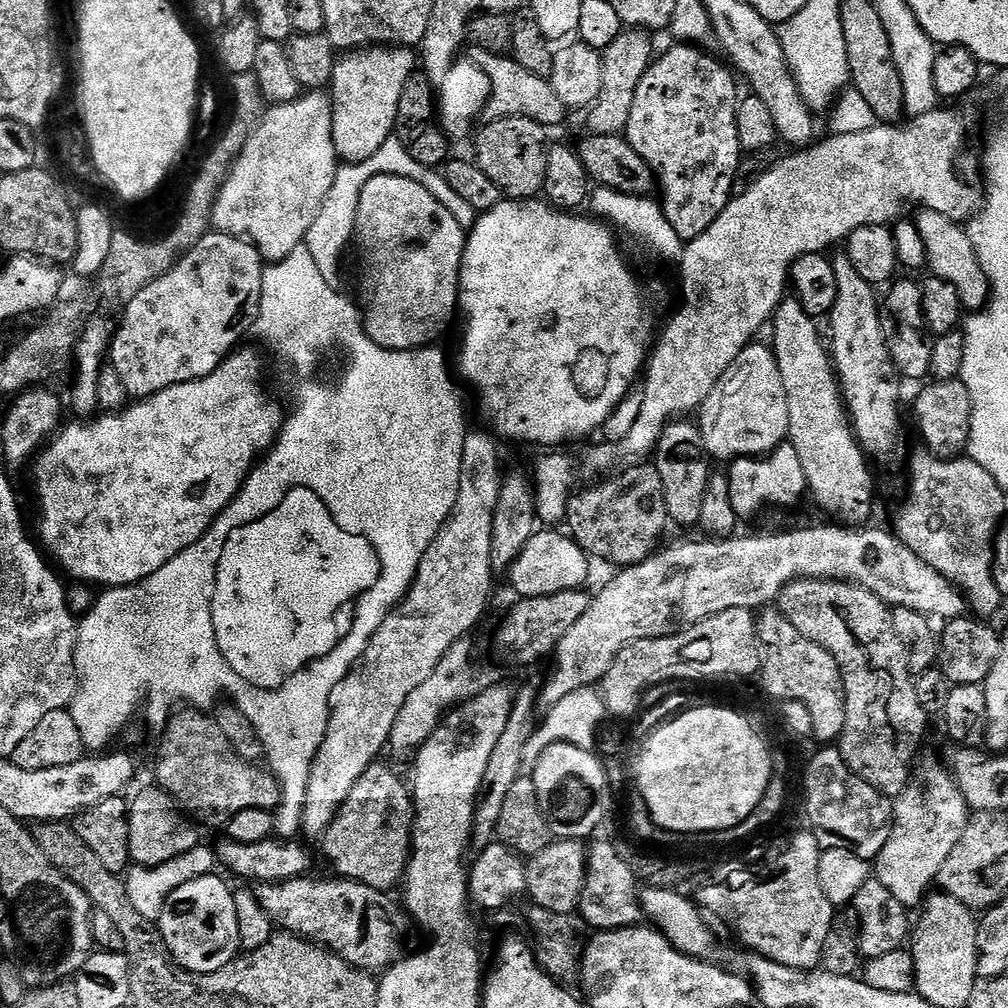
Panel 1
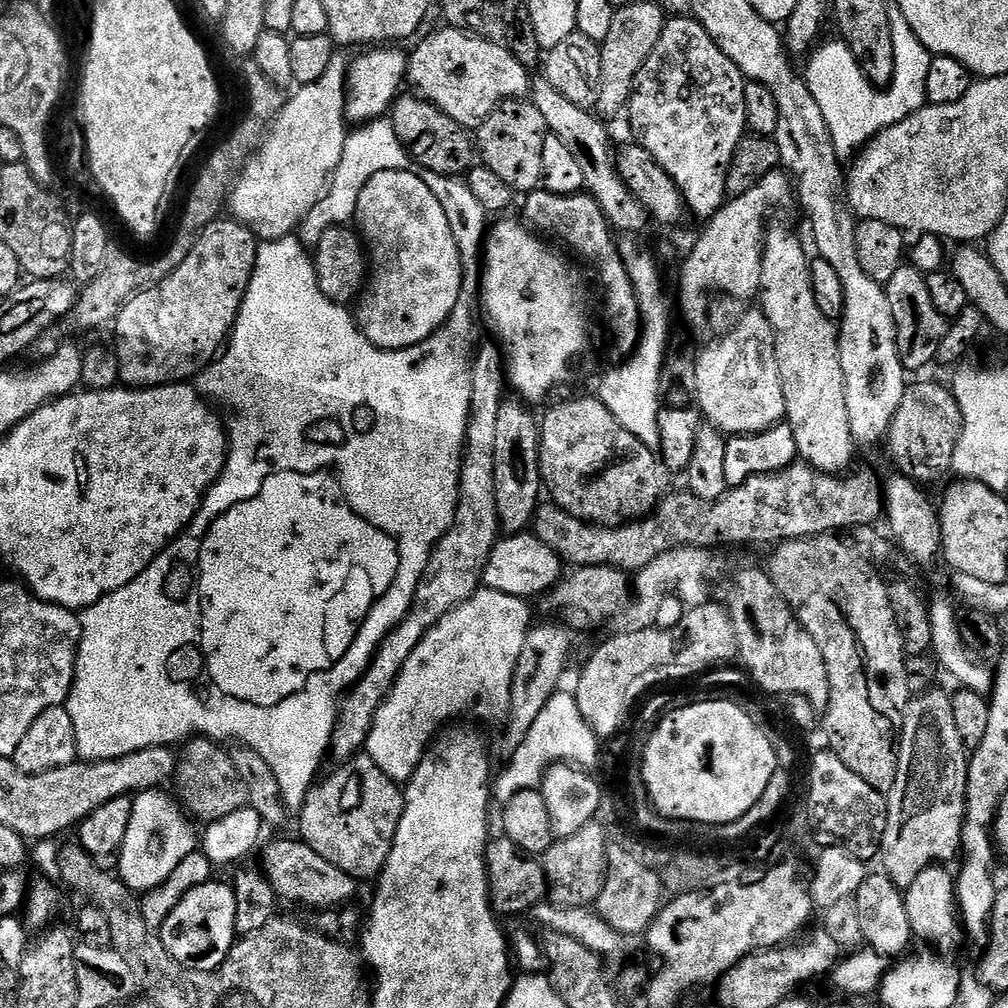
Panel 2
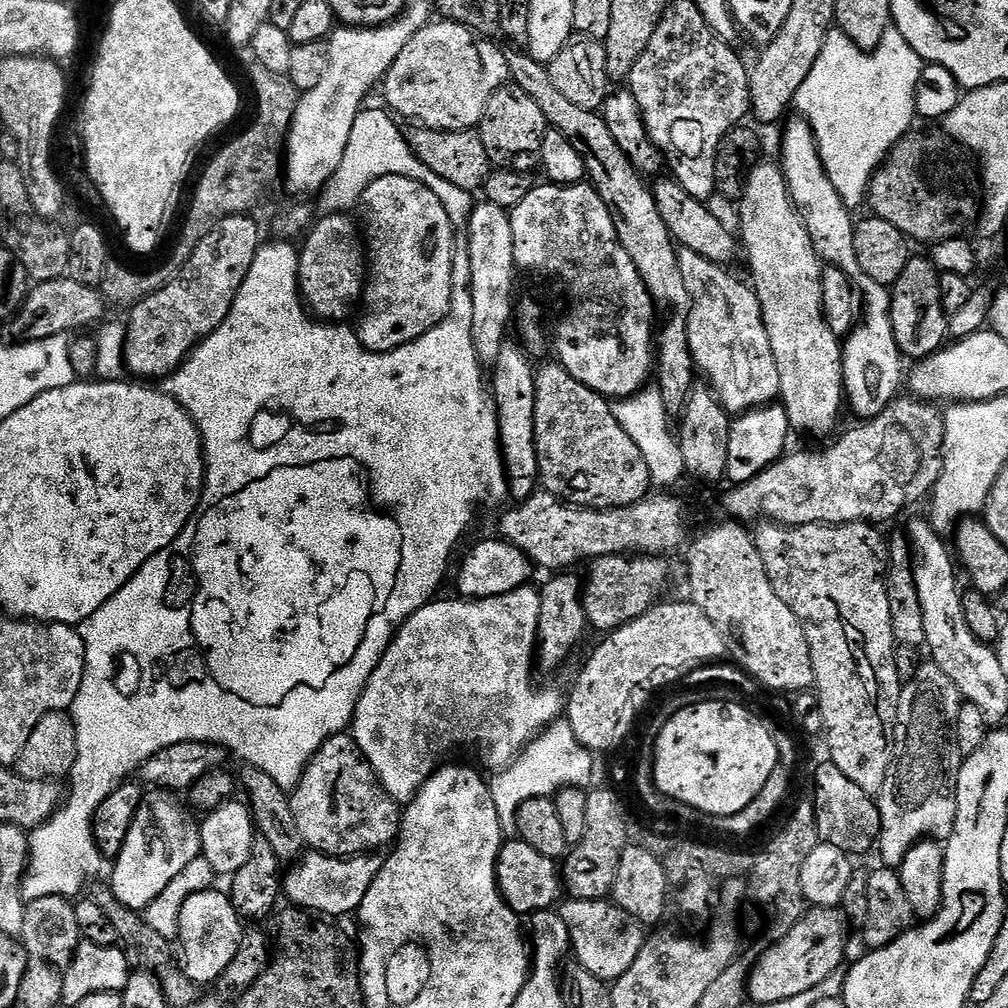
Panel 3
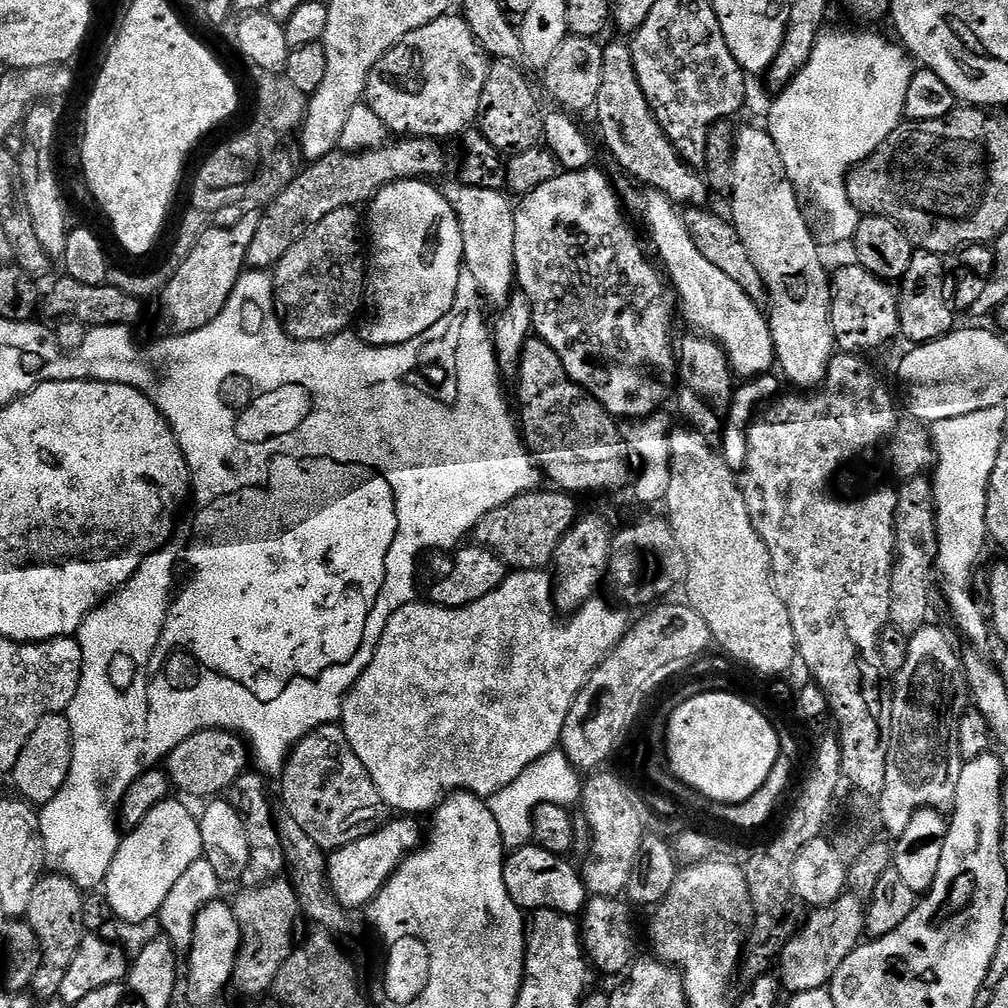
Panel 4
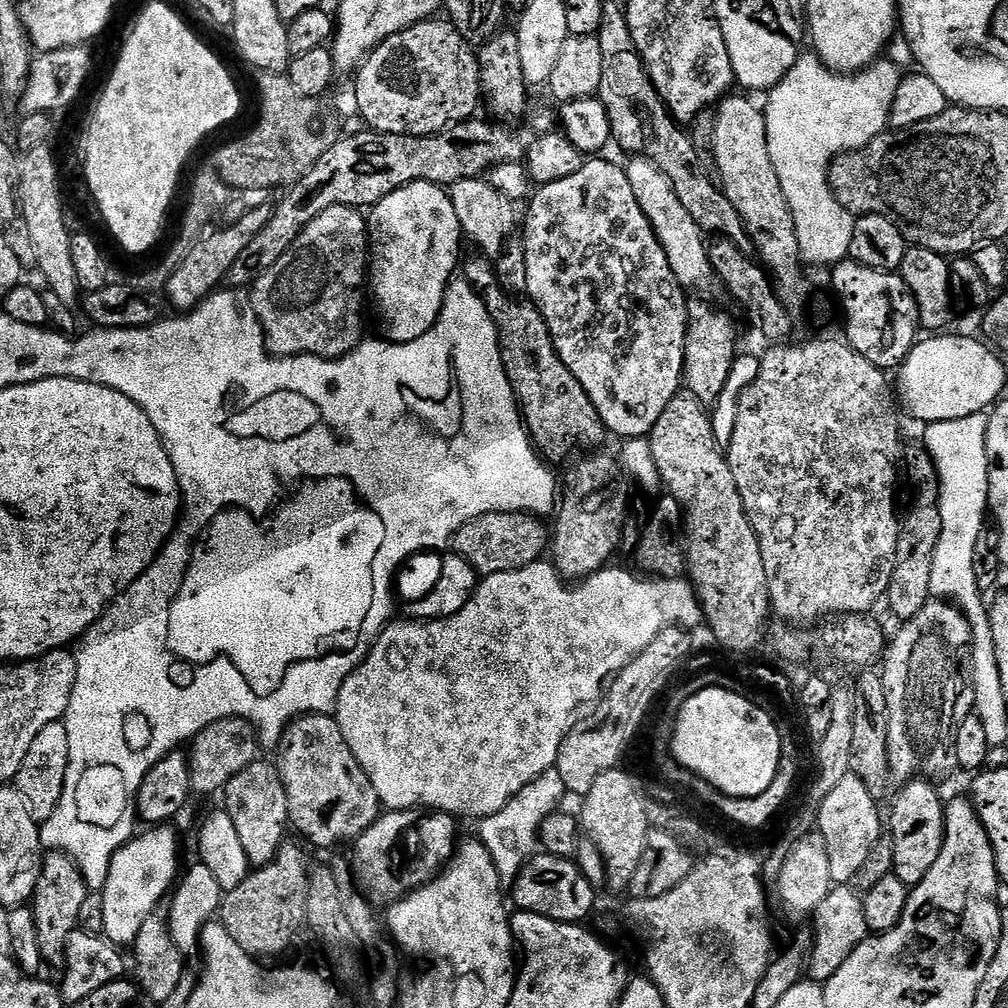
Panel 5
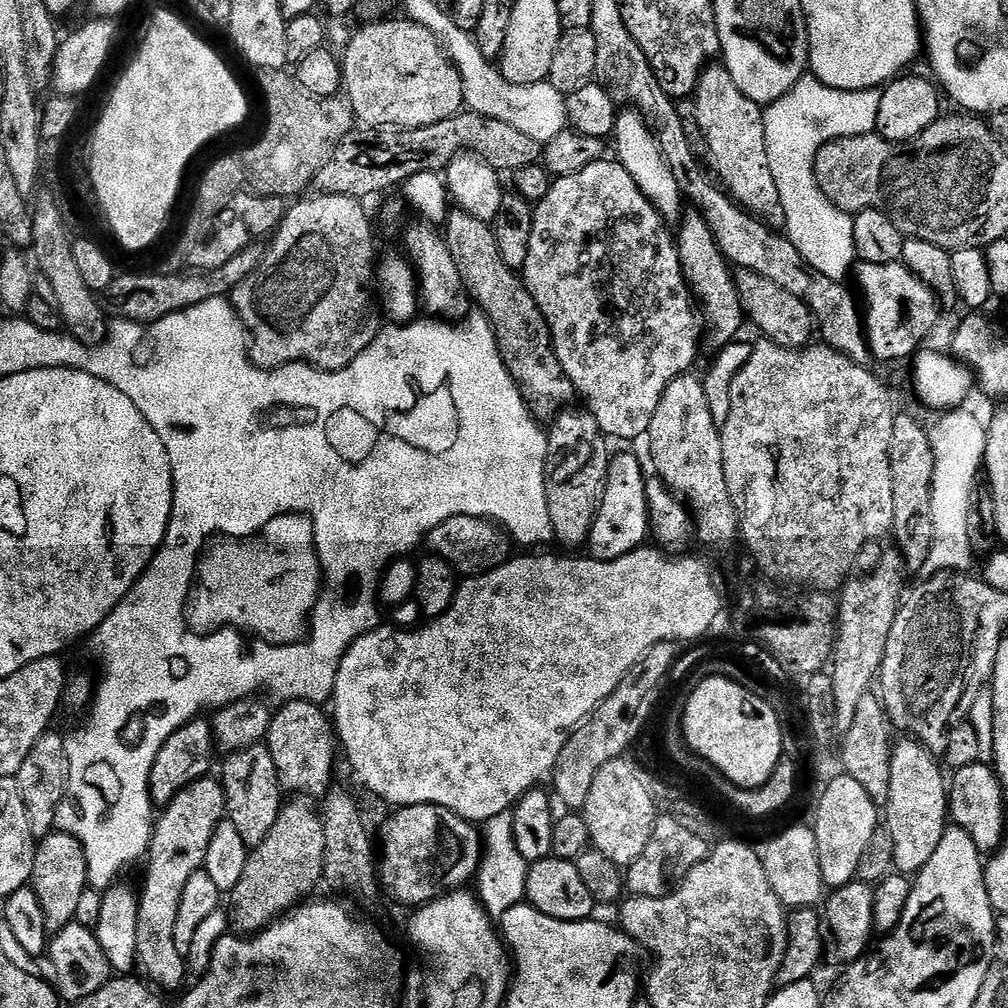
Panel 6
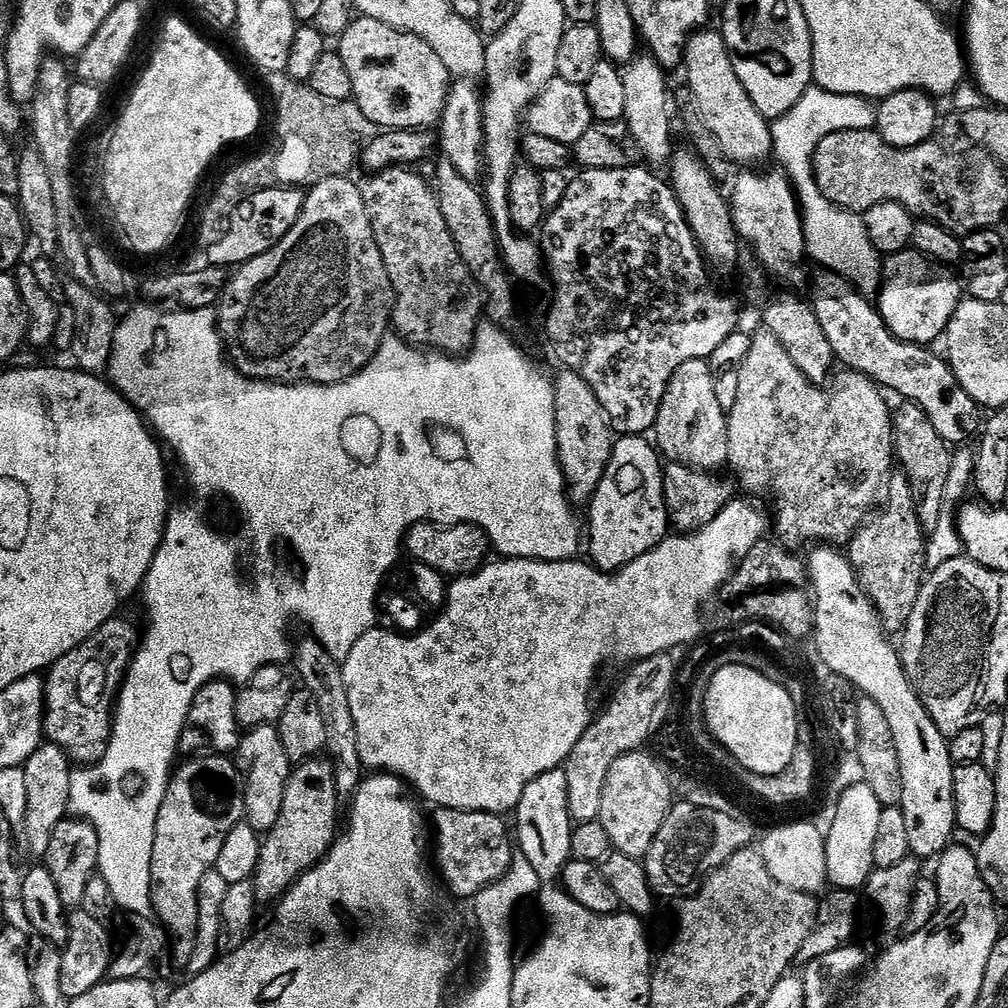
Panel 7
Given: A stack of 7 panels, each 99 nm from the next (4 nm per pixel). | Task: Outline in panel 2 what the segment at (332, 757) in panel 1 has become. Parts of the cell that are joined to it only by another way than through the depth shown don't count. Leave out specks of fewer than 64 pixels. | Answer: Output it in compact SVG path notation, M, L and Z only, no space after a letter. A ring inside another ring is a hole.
M495 341L483 342L475 349L471 376L471 414L468 416L467 434L465 436L464 460L460 470L460 500L456 507L455 520L450 531L446 533L436 544L432 552L431 560L427 564L427 570L419 582L419 588L415 594L415 602L412 604L408 615L404 617L399 627L393 629L390 635L383 640L373 660L368 665L367 671L361 676L359 682L352 686L347 696L343 699L338 710L337 722L332 735L331 755L336 756L337 761L346 762L357 755L366 745L372 729L373 720L382 702L388 697L390 690L396 684L397 678L403 670L403 666L409 660L414 649L425 637L425 634L433 628L450 610L460 604L464 604L475 595L483 583L485 564L489 554L500 536L500 519L497 514L497 499L494 485L494 457L495 457L495 433L498 427L498 415L501 410L501 402L506 396L506 365L503 361L503 352Z

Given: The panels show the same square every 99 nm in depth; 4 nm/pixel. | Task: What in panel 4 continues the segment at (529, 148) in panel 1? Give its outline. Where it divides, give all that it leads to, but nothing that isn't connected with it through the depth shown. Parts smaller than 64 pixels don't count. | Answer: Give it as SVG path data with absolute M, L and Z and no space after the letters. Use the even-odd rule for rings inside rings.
M493 61L488 69L488 77L480 99L478 129L490 146L501 154L520 154L527 148L535 149L542 140L542 116L536 113L536 100L532 97L532 88L528 80L516 69L513 61Z

